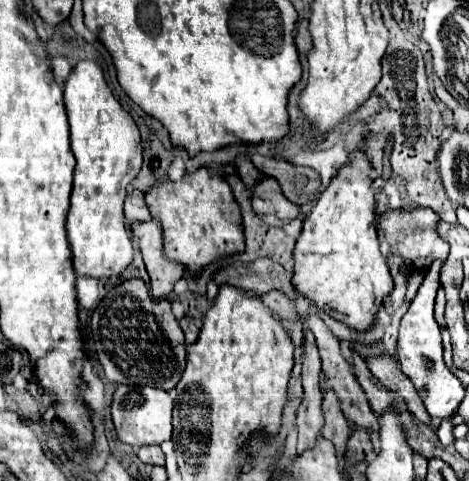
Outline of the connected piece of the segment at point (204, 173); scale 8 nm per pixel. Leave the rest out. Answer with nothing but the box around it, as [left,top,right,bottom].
[145,167,245,273]

